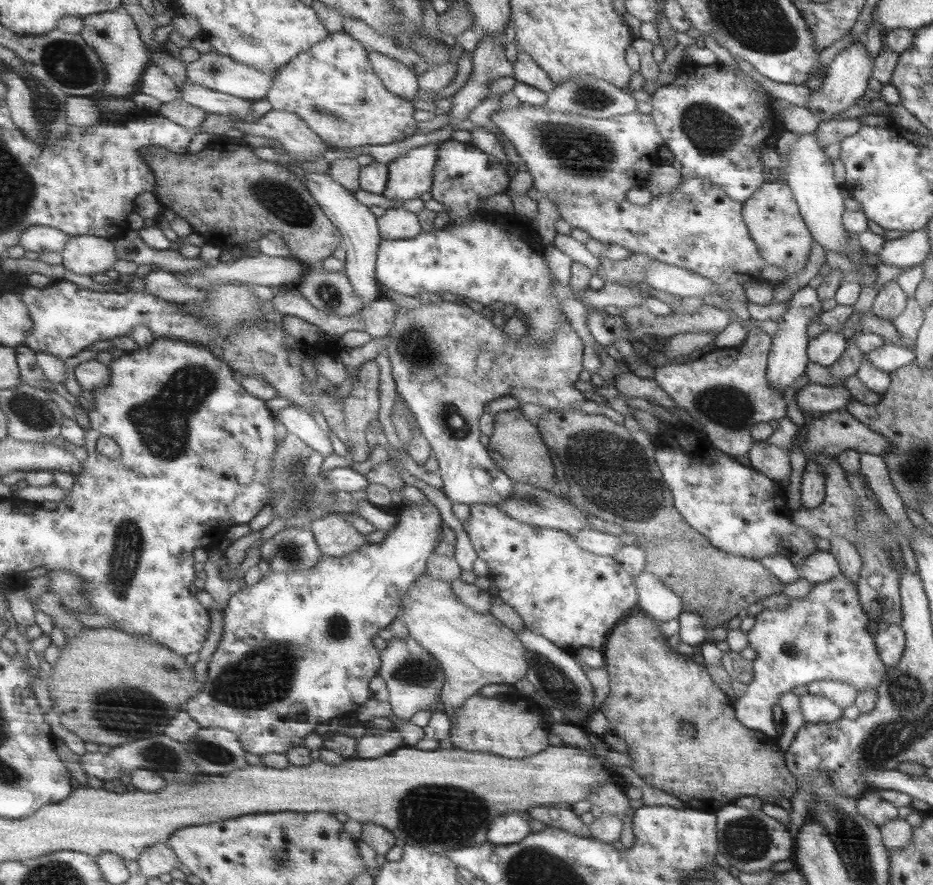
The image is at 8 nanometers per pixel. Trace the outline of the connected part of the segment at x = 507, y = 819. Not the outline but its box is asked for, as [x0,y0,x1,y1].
[488,811,533,846]

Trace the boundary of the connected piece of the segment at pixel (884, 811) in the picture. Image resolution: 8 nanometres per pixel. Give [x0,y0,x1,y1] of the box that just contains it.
[855,789,898,826]

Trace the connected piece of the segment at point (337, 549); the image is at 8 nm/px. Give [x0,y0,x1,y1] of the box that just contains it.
[311,513,371,557]

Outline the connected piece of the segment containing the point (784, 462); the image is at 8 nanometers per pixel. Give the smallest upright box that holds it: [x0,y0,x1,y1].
[748,441,790,484]

